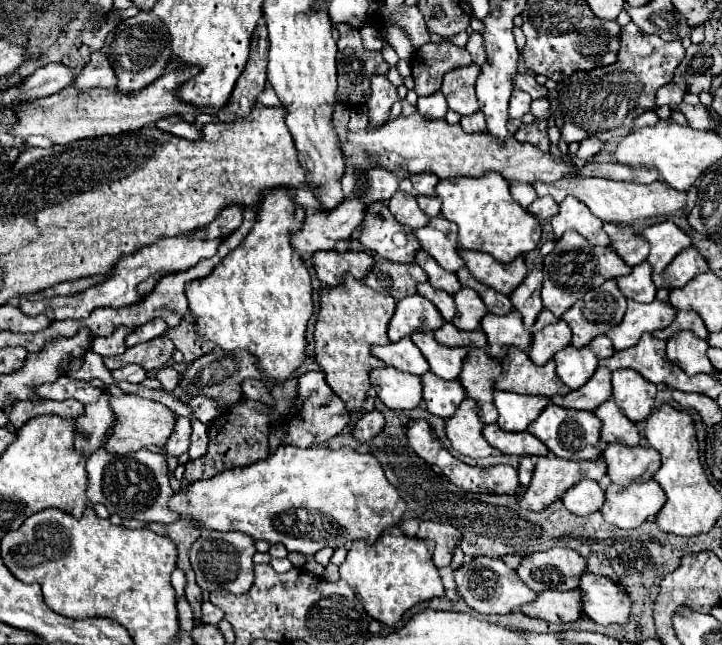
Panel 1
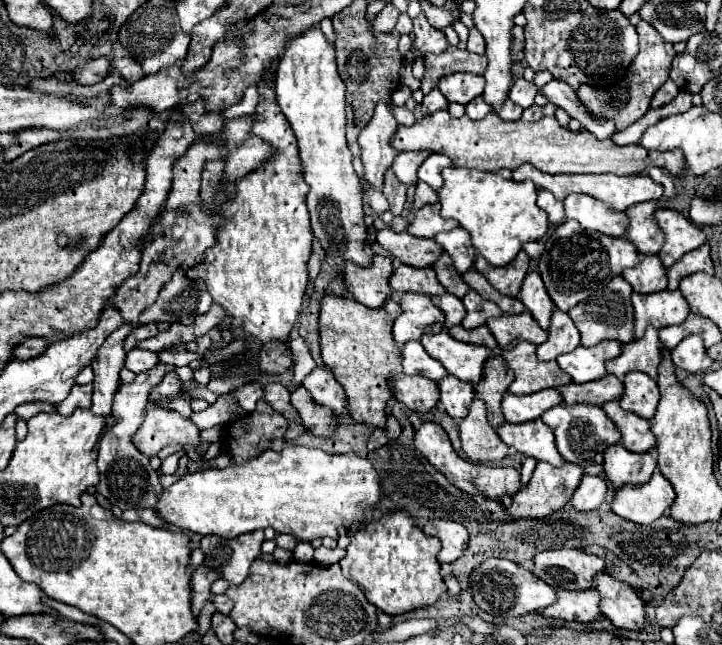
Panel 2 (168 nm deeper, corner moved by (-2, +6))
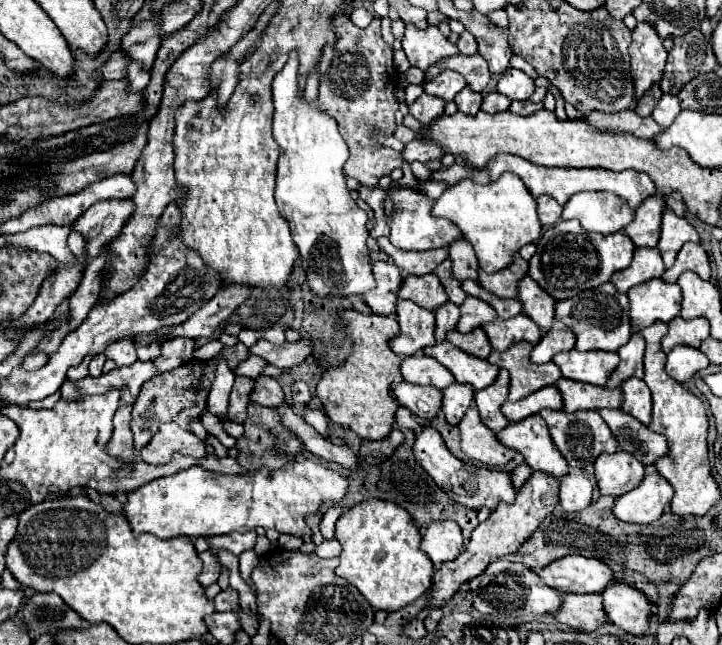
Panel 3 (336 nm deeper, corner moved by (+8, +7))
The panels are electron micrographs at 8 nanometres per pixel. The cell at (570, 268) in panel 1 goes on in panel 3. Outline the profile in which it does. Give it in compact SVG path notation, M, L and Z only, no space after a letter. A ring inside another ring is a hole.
M561 220L549 226L537 240L537 252L529 260L529 276L557 302L577 296L583 290L597 288L611 280L613 272L631 264L633 242L623 232L595 234L587 232L577 220Z

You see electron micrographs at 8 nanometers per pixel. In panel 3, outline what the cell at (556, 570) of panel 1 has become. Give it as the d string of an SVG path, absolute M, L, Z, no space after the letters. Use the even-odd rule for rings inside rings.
M569 554L559 560L553 560L537 574L547 586L557 588L557 592L577 592L577 594L603 592L603 588L613 578L613 572L607 564L579 554Z

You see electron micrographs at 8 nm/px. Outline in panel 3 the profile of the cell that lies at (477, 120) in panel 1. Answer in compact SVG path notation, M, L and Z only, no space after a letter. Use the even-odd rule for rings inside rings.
M465 86L457 98L453 100L457 104L457 108L469 116L475 116L481 108L481 102L483 102L483 94L481 92L473 92L469 86Z

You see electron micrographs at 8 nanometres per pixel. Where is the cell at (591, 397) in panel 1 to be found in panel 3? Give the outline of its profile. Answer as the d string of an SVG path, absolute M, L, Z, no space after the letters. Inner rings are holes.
M561 378L557 388L563 396L563 410L601 410L601 408L619 408L621 406L621 390L619 388L601 388L577 380Z

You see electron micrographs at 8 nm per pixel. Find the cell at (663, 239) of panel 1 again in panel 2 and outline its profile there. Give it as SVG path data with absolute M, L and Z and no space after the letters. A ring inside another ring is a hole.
M657 209L655 213L659 227L665 233L665 245L659 253L665 267L671 267L685 253L697 249L705 243L705 233L695 223L687 221L685 215L673 209Z

